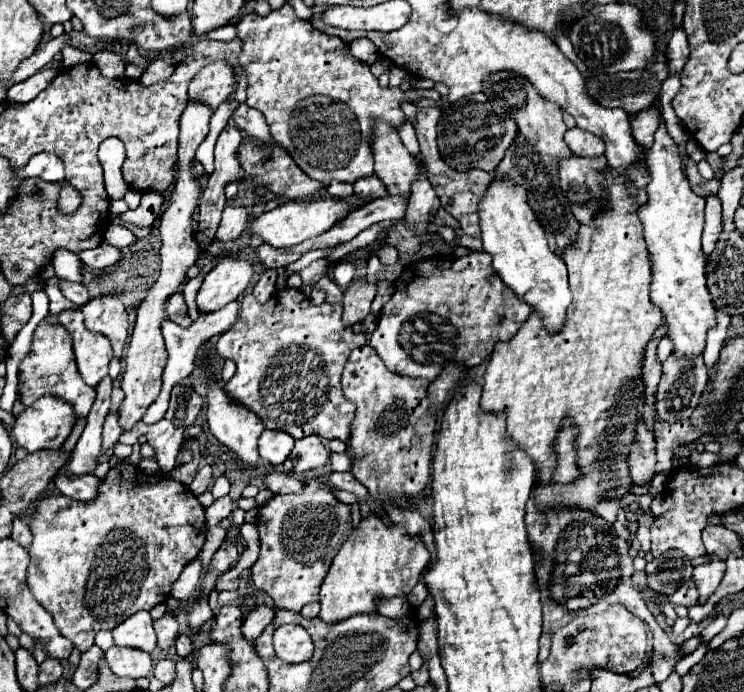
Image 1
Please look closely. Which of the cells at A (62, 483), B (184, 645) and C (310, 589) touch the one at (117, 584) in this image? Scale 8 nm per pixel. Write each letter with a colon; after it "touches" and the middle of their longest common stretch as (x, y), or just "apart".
A: touches (77, 499)
B: apart
C: apart

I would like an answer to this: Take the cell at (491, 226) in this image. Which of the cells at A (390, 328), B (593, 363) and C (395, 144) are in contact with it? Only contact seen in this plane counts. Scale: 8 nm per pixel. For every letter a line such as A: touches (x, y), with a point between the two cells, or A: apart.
A: touches (504, 282)
B: touches (568, 306)
C: apart

